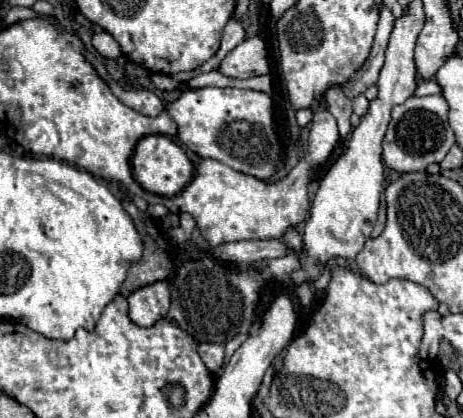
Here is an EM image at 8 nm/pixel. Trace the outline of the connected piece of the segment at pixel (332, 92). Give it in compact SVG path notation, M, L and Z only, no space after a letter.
M329 88L325 94L325 102L327 102L327 110L335 116L339 124L339 140L347 140L351 132L351 124L349 124L349 116L353 112L351 100L341 92L341 88Z

